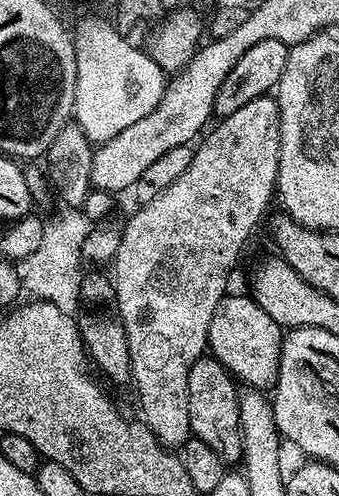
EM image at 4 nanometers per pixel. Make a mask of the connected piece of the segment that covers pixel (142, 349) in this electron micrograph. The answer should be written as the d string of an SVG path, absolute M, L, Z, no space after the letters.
M270 94L259 95L253 101L241 105L237 113L224 115L206 132L205 138L195 147L193 161L189 161L189 169L169 185L153 201L142 204L139 212L121 227L120 244L113 260L115 267L115 279L113 275L113 286L115 288L115 303L119 306L119 316L125 325L125 337L129 341L129 357L131 358L131 379L135 383L135 391L139 394L139 407L143 410L142 422L146 423L157 437L162 447L168 449L182 448L188 439L192 438L191 426L189 425L189 369L198 359L204 358L208 350L207 338L209 337L209 325L213 321L213 313L217 313L219 302L228 294L227 278L239 259L239 250L247 243L247 238L255 231L263 210L271 203L271 197L276 194L276 183L278 181L279 165L279 111L276 100Z

